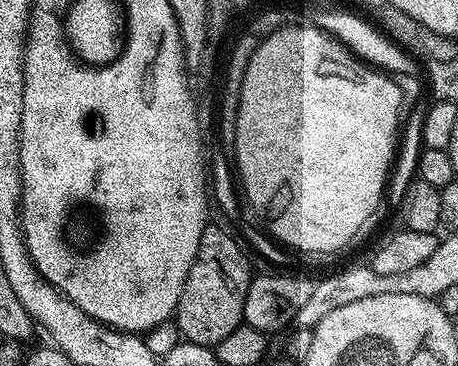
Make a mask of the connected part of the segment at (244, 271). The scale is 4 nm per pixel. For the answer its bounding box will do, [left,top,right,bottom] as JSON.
[173,226,253,349]

